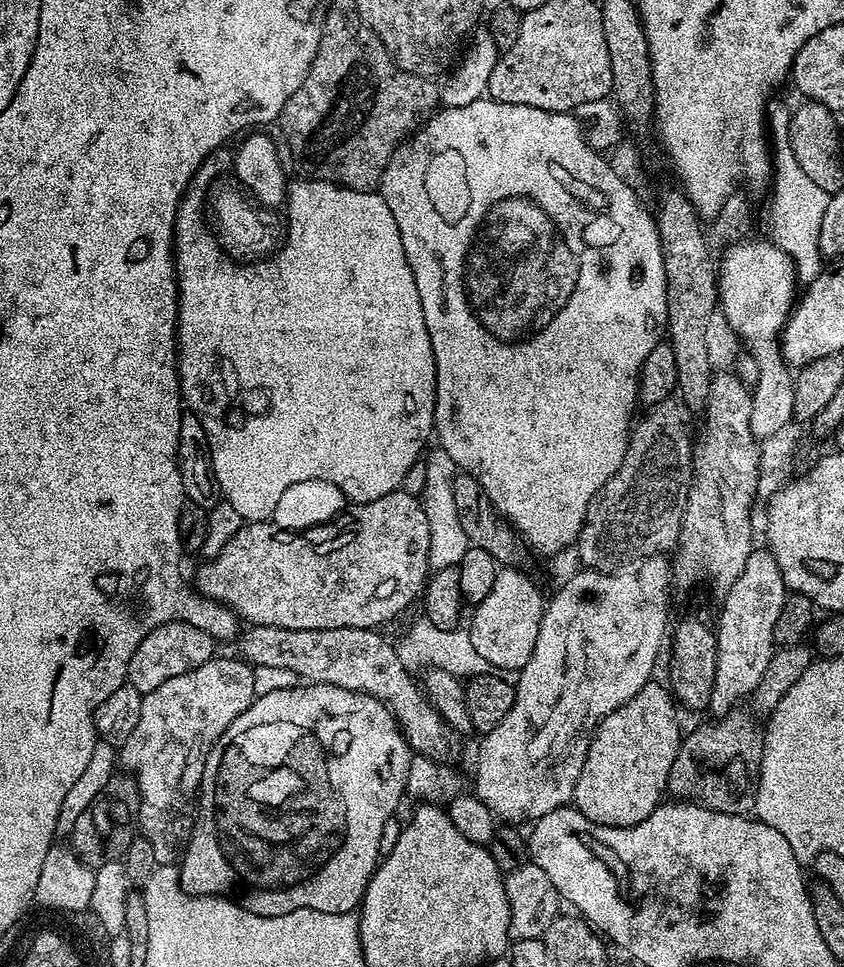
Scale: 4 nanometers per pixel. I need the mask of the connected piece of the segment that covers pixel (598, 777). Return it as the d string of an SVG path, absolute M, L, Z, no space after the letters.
M655 682L641 687L639 698L632 698L609 712L599 721L596 733L588 744L588 753L584 756L584 765L576 776L576 785L570 788L570 800L576 811L595 824L605 824L611 828L629 828L642 822L656 809L662 787L678 747L676 728L668 717L668 700Z

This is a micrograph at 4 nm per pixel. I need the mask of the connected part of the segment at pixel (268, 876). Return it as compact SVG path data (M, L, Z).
M300 682L297 685L297 688L272 688L269 692L261 691L253 699L251 706L226 726L226 730L212 743L212 749L204 757L204 772L200 775L198 789L200 809L197 812L195 809L194 823L178 864L180 885L184 891L198 896L231 898L246 910L263 916L290 914L303 908L322 910L326 914L352 912L363 900L364 887L376 871L378 857L381 855L380 835L384 823L397 815L395 812L400 804L400 795L403 797L406 792L410 749L397 730L392 714L373 696L342 690L329 684Z

